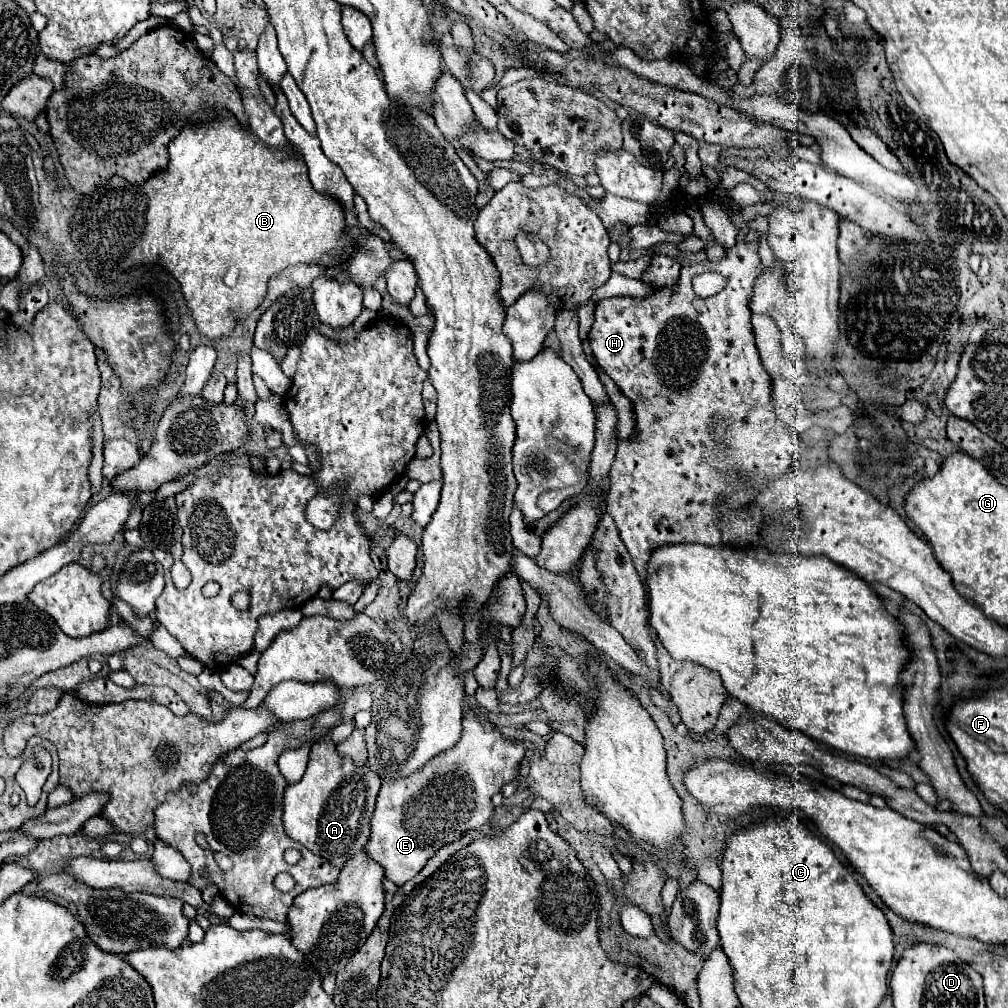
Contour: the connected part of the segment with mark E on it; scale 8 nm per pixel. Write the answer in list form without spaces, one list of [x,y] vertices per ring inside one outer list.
[[[465,712],[463,736],[451,750],[435,756],[435,760],[403,780],[383,782],[365,852],[385,870],[387,880],[397,886],[405,884],[441,846],[489,822],[493,814],[491,796],[517,778],[523,756],[525,748],[507,742],[485,716],[477,718],[473,712]]]

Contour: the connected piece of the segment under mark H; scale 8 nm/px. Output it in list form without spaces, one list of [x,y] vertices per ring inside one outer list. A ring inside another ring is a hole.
[[[739,238],[737,244],[725,252],[727,256],[721,262],[705,260],[703,264],[683,266],[681,278],[675,286],[659,288],[645,300],[625,296],[607,298],[601,300],[595,308],[595,322],[589,332],[593,358],[619,386],[619,390],[633,402],[637,420],[637,436],[619,440],[617,456],[609,474],[611,488],[605,504],[607,512],[611,512],[615,518],[621,540],[625,542],[643,582],[647,576],[649,552],[661,544],[721,544],[723,518],[717,504],[725,502],[725,506],[733,510],[749,504],[755,496],[753,488],[745,488],[739,482],[735,484],[735,480],[725,474],[727,470],[743,468],[751,474],[757,474],[757,482],[765,482],[771,476],[787,472],[793,462],[795,432],[785,428],[775,418],[771,378],[763,370],[751,330],[749,298],[753,292],[753,282],[761,270],[757,246],[759,240],[747,244]],[[699,272],[717,272],[727,280],[727,286],[711,298],[699,298],[691,288],[691,280]],[[711,416],[731,418],[727,428],[727,454],[719,454],[707,432],[707,422]]]

